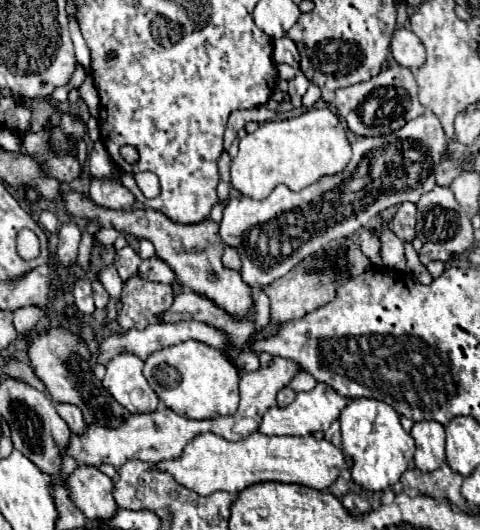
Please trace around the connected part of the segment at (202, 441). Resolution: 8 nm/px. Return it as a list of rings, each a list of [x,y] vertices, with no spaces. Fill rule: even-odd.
[[[258,431],[240,439],[226,441],[214,433],[202,433],[192,439],[184,453],[176,461],[162,461],[158,469],[164,469],[174,475],[174,479],[196,491],[198,495],[210,495],[216,491],[240,493],[250,485],[280,481],[280,483],[300,483],[310,489],[324,491],[336,483],[340,473],[350,471],[354,465],[352,457],[344,455],[342,449],[334,447],[326,439],[308,437],[268,437]]]

